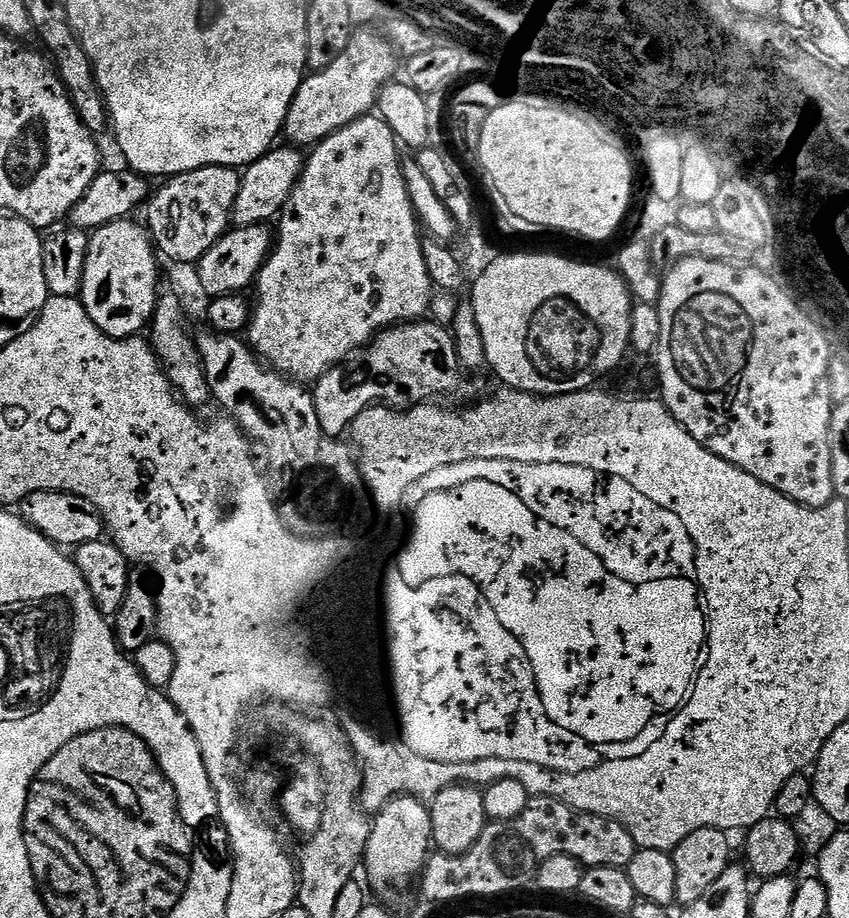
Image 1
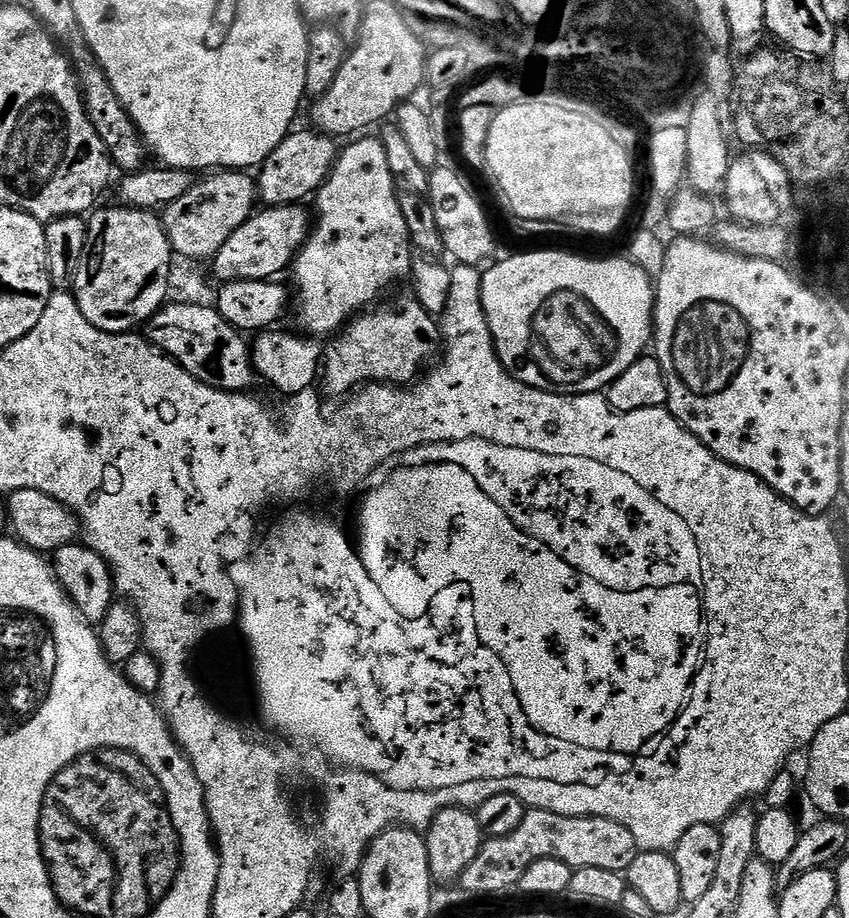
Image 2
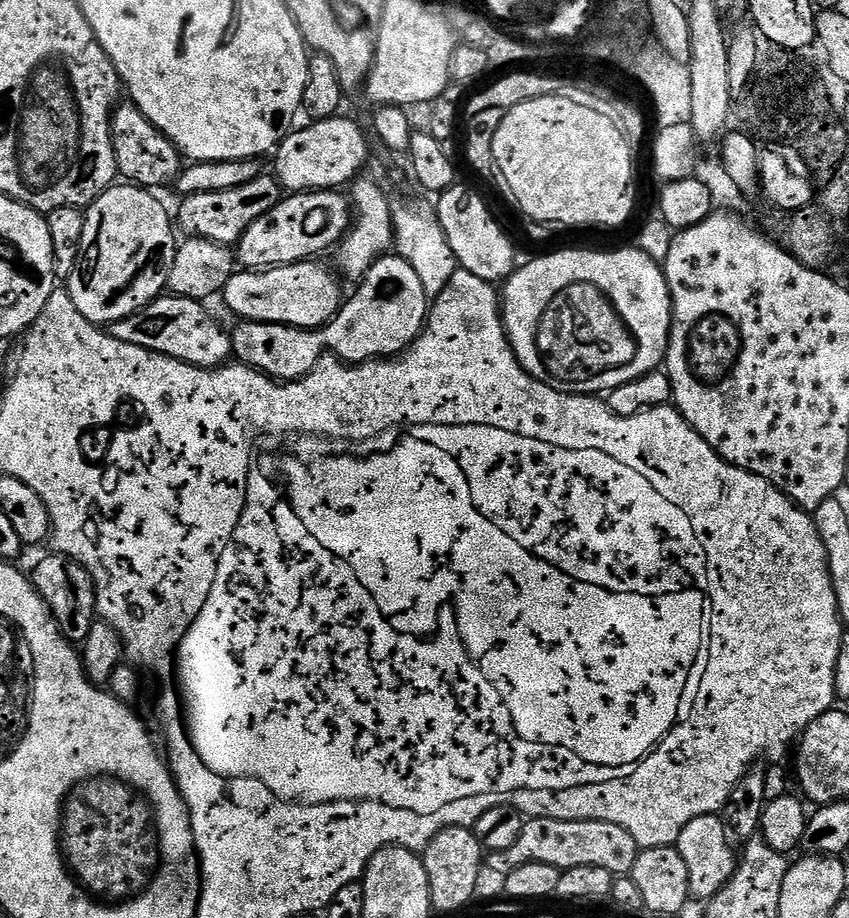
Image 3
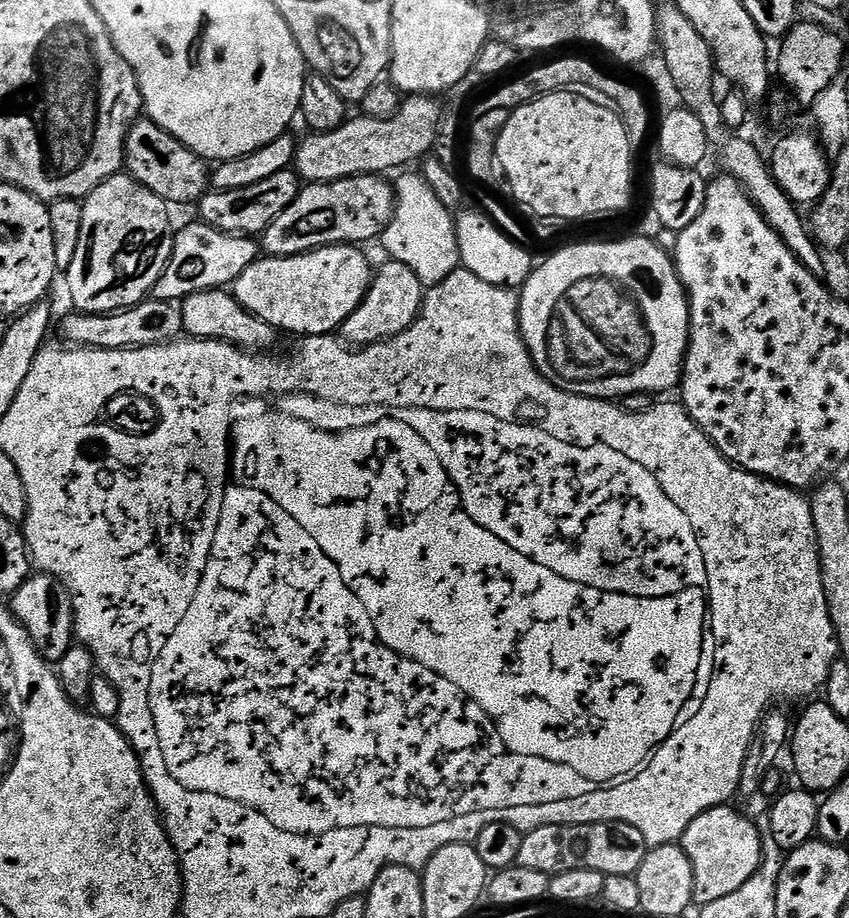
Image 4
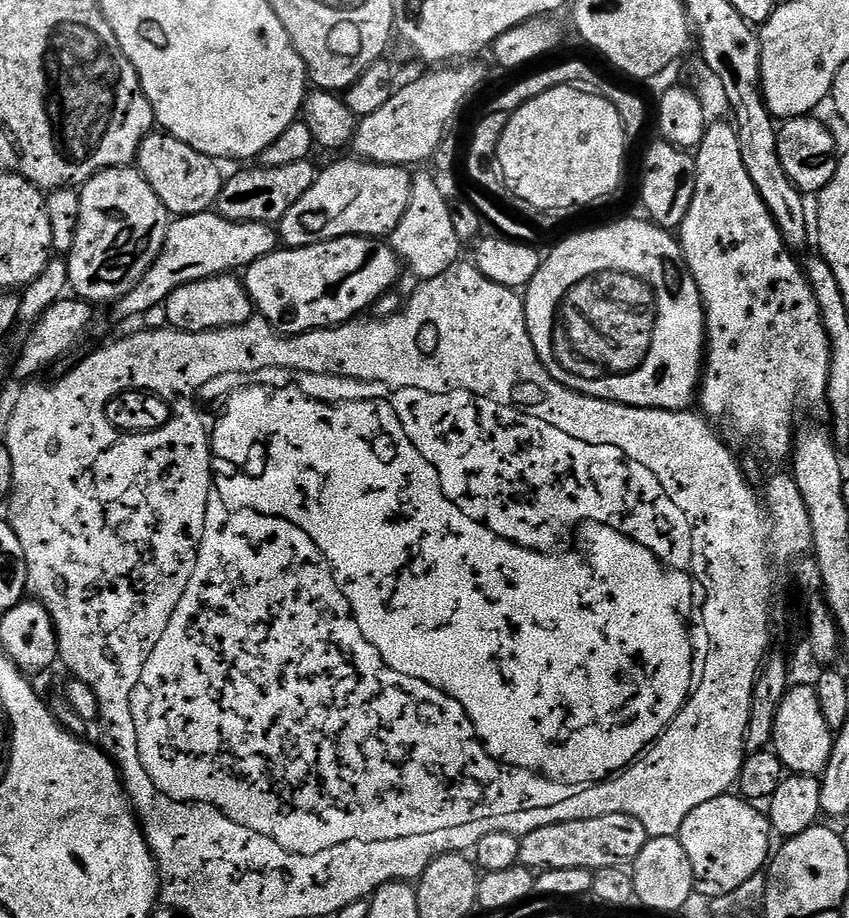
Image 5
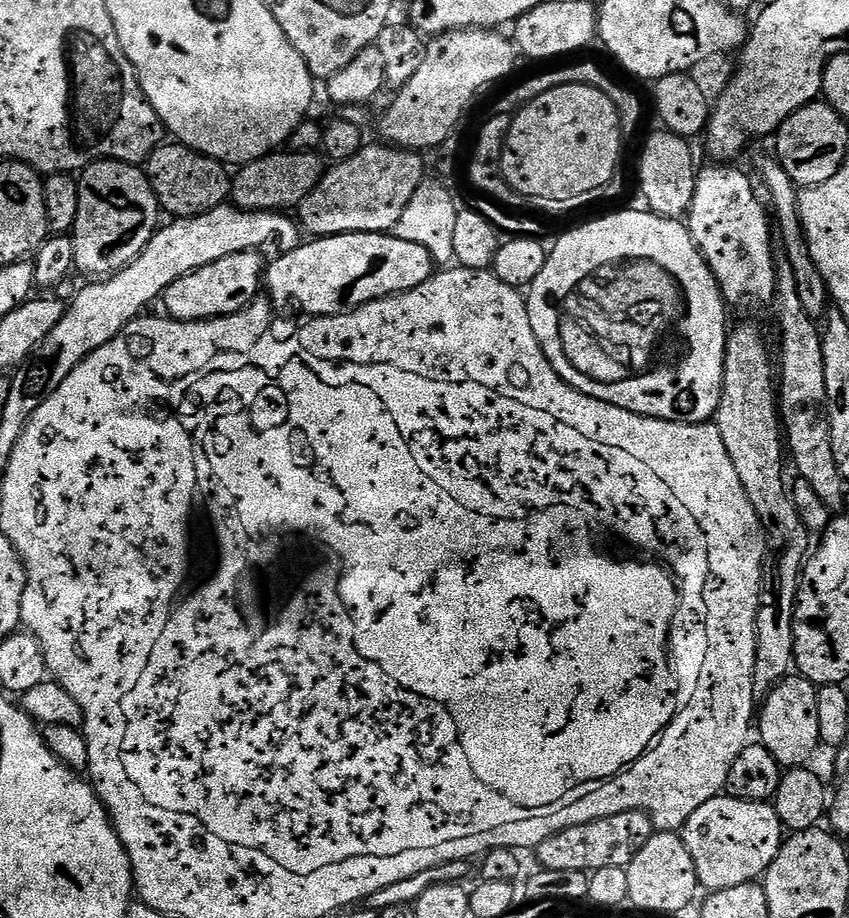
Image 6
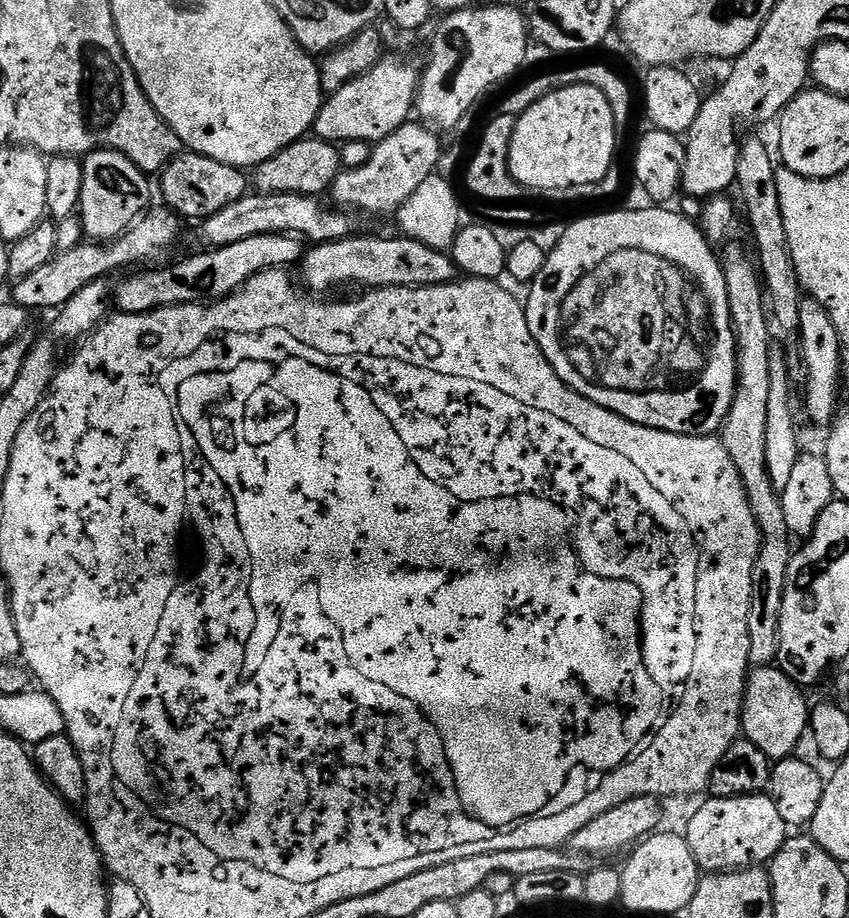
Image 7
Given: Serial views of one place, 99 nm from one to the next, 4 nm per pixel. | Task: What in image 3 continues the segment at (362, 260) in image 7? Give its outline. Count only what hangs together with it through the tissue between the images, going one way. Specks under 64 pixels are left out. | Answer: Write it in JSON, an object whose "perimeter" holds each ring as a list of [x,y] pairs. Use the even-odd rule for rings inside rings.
{"perimeter":[[[311,260],[270,269],[238,270],[233,273],[230,282],[226,282],[222,293],[224,304],[240,320],[274,322],[295,328],[319,330],[336,317],[336,311],[342,303],[342,295],[340,296],[341,277],[339,275],[333,276],[330,269],[318,263],[320,262]]]}

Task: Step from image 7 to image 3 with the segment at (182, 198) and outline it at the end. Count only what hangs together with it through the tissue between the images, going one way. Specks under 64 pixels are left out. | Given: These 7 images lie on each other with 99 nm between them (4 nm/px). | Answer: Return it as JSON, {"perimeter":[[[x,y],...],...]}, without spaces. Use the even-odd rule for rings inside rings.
{"perimeter":[[[117,103],[112,113],[112,145],[116,171],[125,181],[141,188],[160,190],[156,188],[162,187],[163,184],[175,185],[176,179],[180,176],[182,167],[180,149],[173,144],[170,137],[162,134],[162,130],[152,125],[150,118],[142,114],[137,104]]]}

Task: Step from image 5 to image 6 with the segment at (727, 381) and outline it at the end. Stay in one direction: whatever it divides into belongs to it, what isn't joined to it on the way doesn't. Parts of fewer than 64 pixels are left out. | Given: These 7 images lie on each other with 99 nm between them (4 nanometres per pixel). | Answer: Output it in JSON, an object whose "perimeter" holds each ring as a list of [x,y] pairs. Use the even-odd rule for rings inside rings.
{"perimeter":[[[736,166],[712,167],[716,168],[701,167],[697,171],[694,198],[686,213],[688,232],[704,255],[704,261],[720,283],[721,294],[731,307],[732,304],[736,308],[771,305],[776,295],[777,259],[772,256],[774,230],[765,205],[762,200],[760,205],[756,197],[757,185],[754,180],[752,185],[746,173],[732,168]]]}

